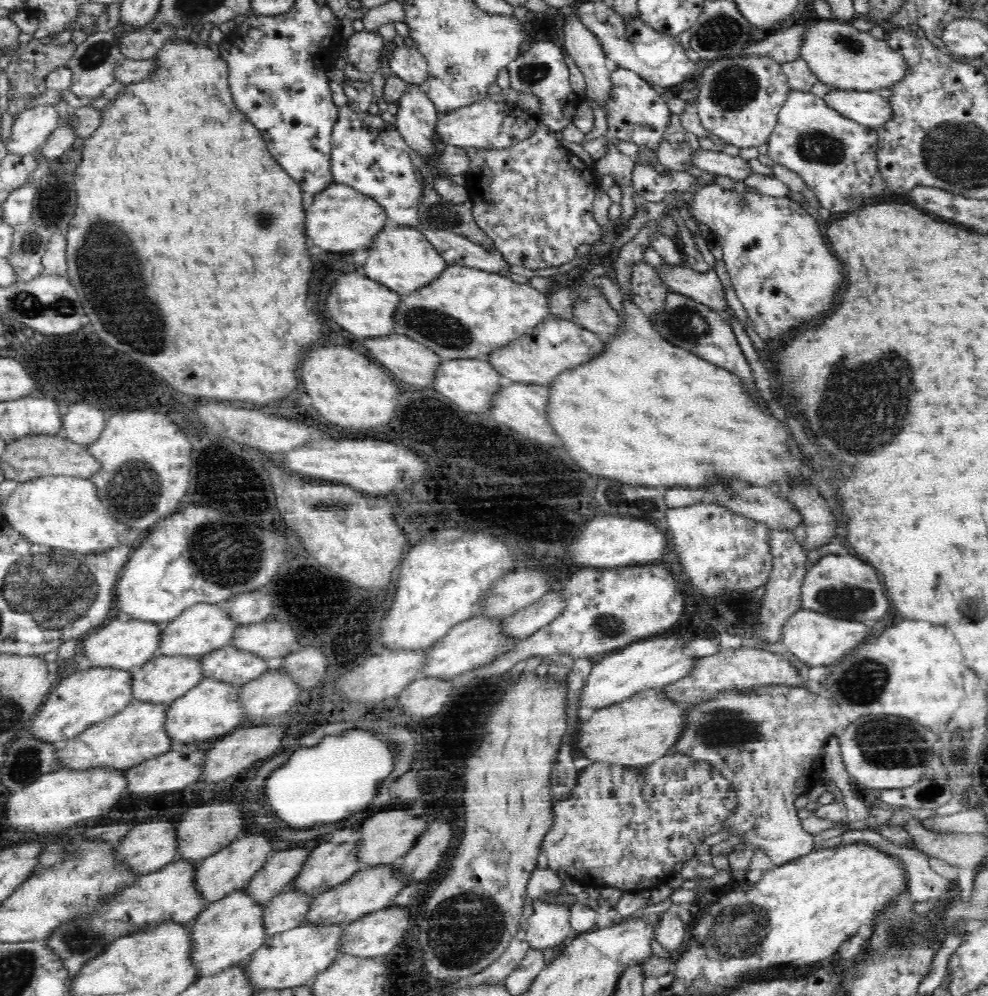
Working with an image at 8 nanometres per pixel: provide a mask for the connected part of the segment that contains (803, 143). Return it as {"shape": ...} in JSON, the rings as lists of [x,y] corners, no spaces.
{"shape":[[[792,91],[769,138],[768,155],[774,164],[783,165],[785,170],[798,173],[808,188],[816,194],[821,207],[835,214],[877,205],[882,202],[886,192],[892,192],[887,178],[884,178],[880,170],[879,142],[880,135],[877,128],[864,126],[851,118],[846,118],[836,110],[832,110],[823,98],[816,97],[812,93]]]}

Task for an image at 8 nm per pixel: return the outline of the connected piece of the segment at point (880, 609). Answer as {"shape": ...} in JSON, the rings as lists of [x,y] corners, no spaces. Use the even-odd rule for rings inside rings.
{"shape":[[[830,554],[818,562],[810,570],[806,570],[801,586],[802,606],[816,612],[824,612],[832,617],[838,618],[842,614],[844,620],[864,622],[866,626],[874,626],[880,618],[888,612],[888,600],[884,596],[882,584],[874,572],[872,566],[864,564],[862,560],[854,556],[836,556]],[[840,584],[840,586],[838,586]],[[848,610],[848,612],[844,612]]]}

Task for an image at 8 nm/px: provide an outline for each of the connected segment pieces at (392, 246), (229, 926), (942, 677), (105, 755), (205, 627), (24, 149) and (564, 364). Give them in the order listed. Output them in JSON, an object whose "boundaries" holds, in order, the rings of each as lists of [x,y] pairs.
{"boundaries":[[[[389,224],[384,232],[380,232],[379,236],[376,237],[375,243],[368,251],[369,257],[363,266],[366,276],[406,297],[436,282],[450,266],[421,230],[405,226]]],[[[244,890],[232,891],[226,898],[203,907],[189,929],[188,961],[196,979],[206,979],[232,967],[243,967],[265,941],[262,907]]],[[[906,618],[898,626],[886,628],[872,642],[866,642],[864,646],[858,644],[856,650],[850,650],[828,668],[828,674],[821,681],[820,695],[824,695],[826,699],[830,698],[833,705],[836,704],[848,716],[850,722],[867,715],[875,717],[896,714],[898,717],[918,722],[920,727],[930,729],[940,738],[945,733],[952,714],[956,714],[960,698],[964,696],[962,674],[966,668],[964,668],[962,648],[948,628],[934,626],[930,622],[918,622]]],[[[132,701],[116,716],[96,723],[78,738],[55,748],[56,761],[62,768],[76,772],[108,769],[124,773],[152,758],[167,754],[171,750],[171,740],[162,727],[166,712],[167,708],[164,706]]],[[[202,603],[184,610],[178,618],[160,627],[158,634],[158,650],[163,657],[194,657],[202,656],[222,648],[230,643],[232,634],[237,628],[233,620],[217,605]]],[[[40,104],[26,109],[14,122],[8,152],[32,154],[41,147],[59,126],[60,114],[56,104]]],[[[551,314],[534,334],[522,337],[521,341],[492,353],[486,359],[508,382],[545,386],[550,389],[562,373],[588,364],[603,355],[607,344],[604,339],[581,327],[578,322],[556,318]]]]}

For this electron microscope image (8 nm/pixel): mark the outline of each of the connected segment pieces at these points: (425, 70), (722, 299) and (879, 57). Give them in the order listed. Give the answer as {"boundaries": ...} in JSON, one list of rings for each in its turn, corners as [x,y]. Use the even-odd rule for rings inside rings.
{"boundaries":[[[[396,46],[390,57],[390,66],[395,74],[412,86],[421,86],[428,79],[431,79],[431,68],[428,59],[416,46]]],[[[669,266],[660,269],[659,272],[672,293],[683,294],[700,304],[709,306],[729,322],[740,319],[728,302],[723,282],[719,279],[715,268],[700,273],[687,267]]],[[[818,20],[804,35],[801,57],[824,84],[836,89],[878,93],[882,88],[891,89],[902,82],[910,72],[907,58],[894,50],[887,39],[876,39],[868,31],[858,30],[851,21]]]]}

